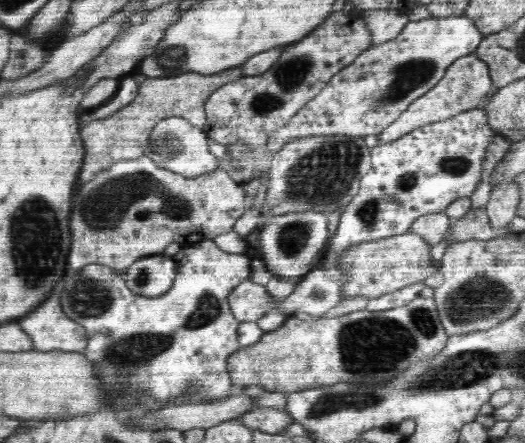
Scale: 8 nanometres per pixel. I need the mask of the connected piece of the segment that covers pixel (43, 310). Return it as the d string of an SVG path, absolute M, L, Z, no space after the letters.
M52 294L36 310L16 323L30 339L36 350L50 352L82 352L87 346L85 328L64 315L59 294Z

